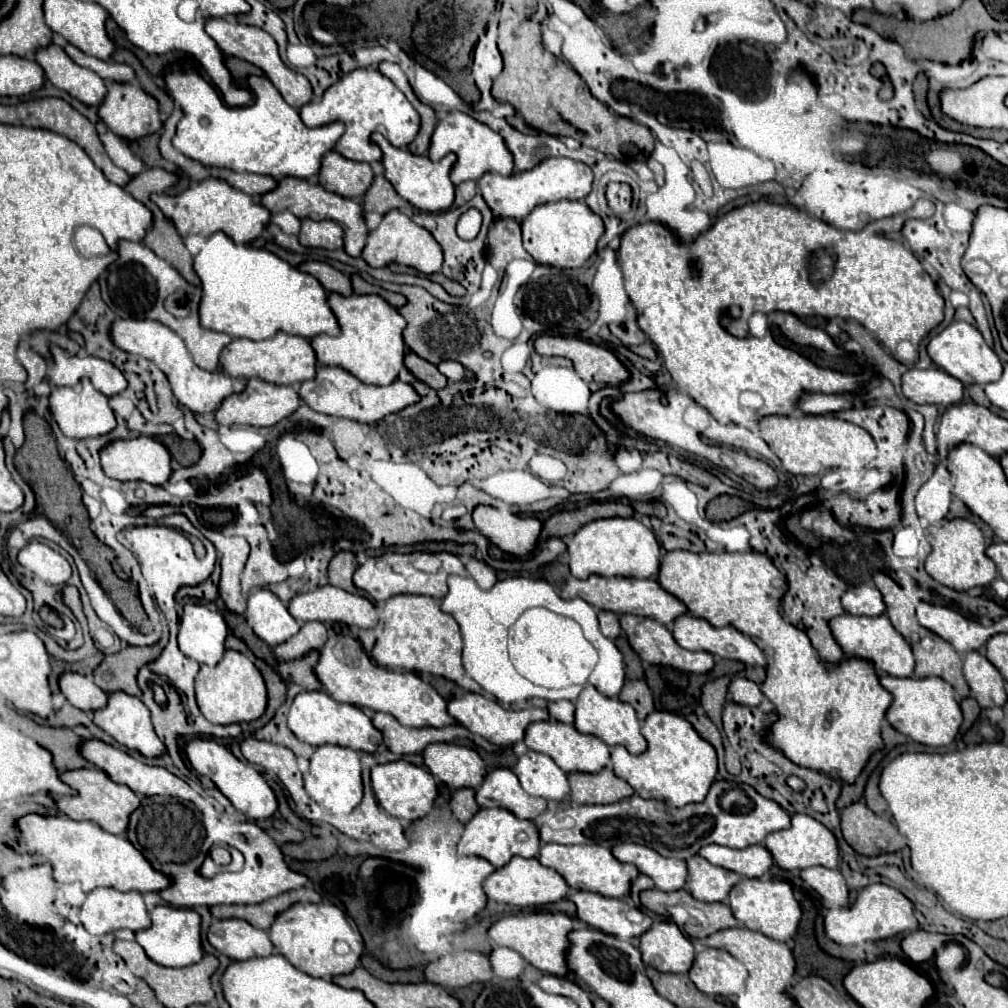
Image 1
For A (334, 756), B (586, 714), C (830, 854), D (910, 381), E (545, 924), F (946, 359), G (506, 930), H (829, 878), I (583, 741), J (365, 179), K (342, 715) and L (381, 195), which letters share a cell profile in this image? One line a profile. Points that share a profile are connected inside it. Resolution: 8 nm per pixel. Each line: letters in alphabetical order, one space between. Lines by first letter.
A
B
C
D
E G
F
H
I
J
K
L

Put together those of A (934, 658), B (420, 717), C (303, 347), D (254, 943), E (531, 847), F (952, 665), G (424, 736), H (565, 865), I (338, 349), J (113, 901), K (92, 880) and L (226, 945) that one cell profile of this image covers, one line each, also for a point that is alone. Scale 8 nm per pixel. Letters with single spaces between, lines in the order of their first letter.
A F
B
C
D L
E
G
H
I
J
K

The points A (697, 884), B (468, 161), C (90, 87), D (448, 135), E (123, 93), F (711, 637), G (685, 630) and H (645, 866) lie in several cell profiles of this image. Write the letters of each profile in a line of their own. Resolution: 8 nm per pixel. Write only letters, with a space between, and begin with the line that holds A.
A
B D
C
E
F G
H

